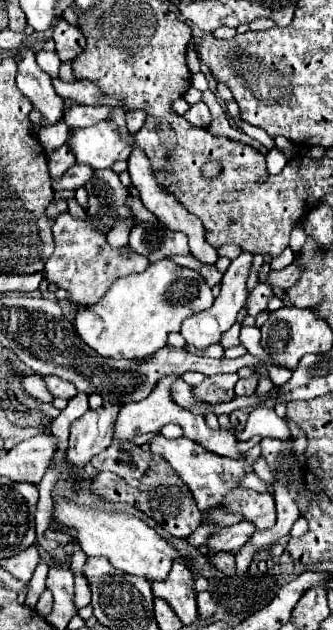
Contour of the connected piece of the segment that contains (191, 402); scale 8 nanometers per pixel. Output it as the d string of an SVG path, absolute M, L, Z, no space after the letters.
M181 378L175 380L175 384L171 386L171 398L175 404L183 406L184 409L189 409L191 406L206 406L207 403L201 402L200 400L195 400L193 394L191 394L191 386L185 384Z

